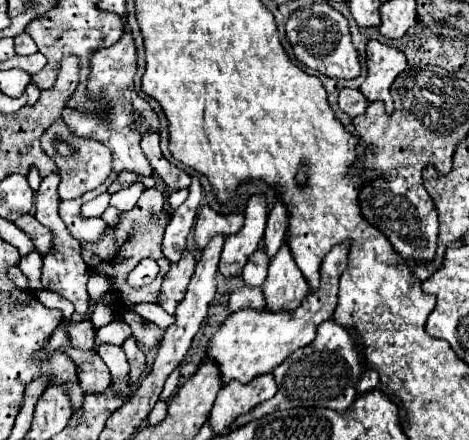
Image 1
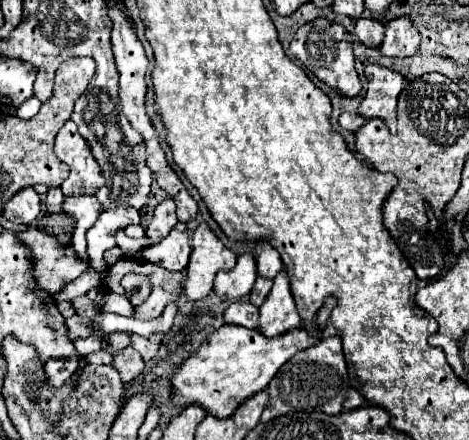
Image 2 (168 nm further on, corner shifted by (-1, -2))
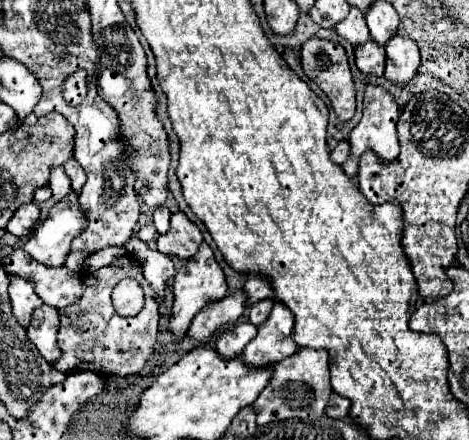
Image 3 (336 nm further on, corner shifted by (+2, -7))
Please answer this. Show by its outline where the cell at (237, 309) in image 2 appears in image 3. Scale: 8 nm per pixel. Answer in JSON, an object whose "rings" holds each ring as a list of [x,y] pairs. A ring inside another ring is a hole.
{"rings":[[[237,322],[235,326],[223,330],[217,336],[215,348],[219,354],[223,354],[225,358],[233,358],[237,354],[243,352],[243,348],[247,346],[247,342],[255,336],[257,328],[251,322]]]}

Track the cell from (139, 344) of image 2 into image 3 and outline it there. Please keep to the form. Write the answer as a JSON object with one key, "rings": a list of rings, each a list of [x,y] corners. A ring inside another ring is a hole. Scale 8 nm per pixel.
{"rings":[[[115,258],[113,264],[99,270],[88,270],[85,279],[85,292],[83,300],[79,304],[73,304],[71,308],[63,308],[59,312],[61,326],[59,326],[59,348],[63,350],[61,360],[55,364],[59,372],[73,372],[73,370],[93,370],[103,376],[129,376],[137,374],[149,356],[153,354],[153,346],[157,342],[159,334],[159,312],[157,302],[151,290],[151,284],[145,280],[143,270],[139,266],[127,266],[133,260],[121,260]],[[124,276],[131,276],[141,282],[145,290],[145,306],[143,310],[133,318],[123,318],[113,310],[111,294],[113,288]]]}

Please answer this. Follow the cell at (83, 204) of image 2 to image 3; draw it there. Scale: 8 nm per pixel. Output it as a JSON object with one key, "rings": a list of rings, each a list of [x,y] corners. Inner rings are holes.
{"rings":[[[61,166],[53,170],[49,188],[51,188],[51,192],[53,192],[53,200],[55,200],[55,202],[63,200],[63,196],[67,196],[67,194],[73,192],[73,188],[71,188],[71,184],[69,184],[69,180],[67,180],[67,174],[63,172]]]}

